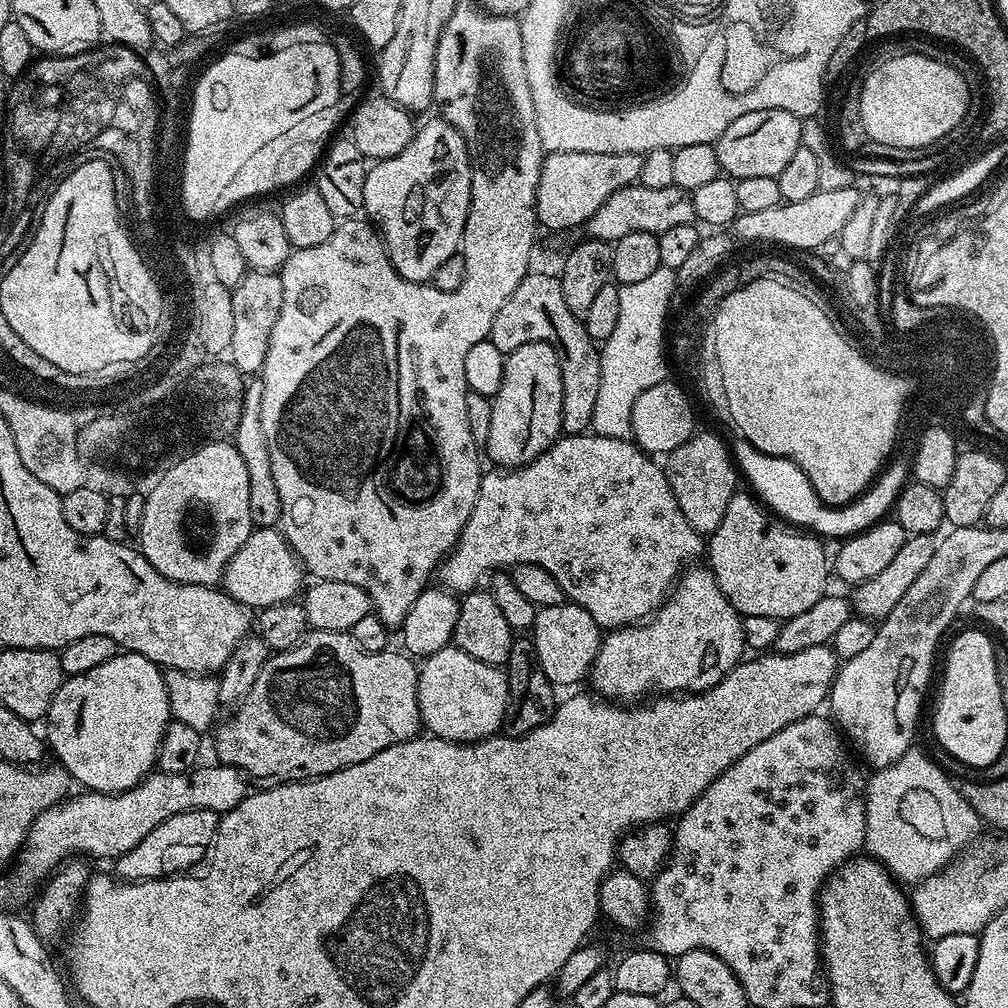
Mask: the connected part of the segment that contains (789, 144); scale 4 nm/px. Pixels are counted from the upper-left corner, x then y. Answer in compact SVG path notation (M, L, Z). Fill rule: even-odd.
M754 110L734 118L730 126L714 141L721 173L741 180L742 178L770 178L779 176L786 162L794 158L794 150L802 147L801 117L786 110Z

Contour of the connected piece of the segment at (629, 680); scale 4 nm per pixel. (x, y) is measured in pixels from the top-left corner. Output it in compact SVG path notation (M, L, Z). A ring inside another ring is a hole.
M707 566L696 567L689 567L677 579L651 619L639 626L609 631L601 639L590 673L593 693L609 702L640 702L653 694L705 692L706 689L713 688L731 668L741 663L745 655L743 652L746 652L743 619L736 607L728 601L726 594L722 594L712 569Z

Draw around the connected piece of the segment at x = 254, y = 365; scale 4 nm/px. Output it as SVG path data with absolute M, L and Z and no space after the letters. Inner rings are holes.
M249 270L242 282L238 282L238 286L232 289L232 301L234 331L230 334L230 346L227 350L230 363L242 374L259 373L266 362L270 330L274 330L274 322L278 322L278 310L282 310L282 282L279 275L275 272Z

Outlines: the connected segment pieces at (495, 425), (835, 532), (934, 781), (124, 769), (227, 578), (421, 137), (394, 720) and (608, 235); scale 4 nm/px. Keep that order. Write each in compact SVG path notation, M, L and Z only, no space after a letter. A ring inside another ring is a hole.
M530 342L529 344L523 344L518 346L518 350L507 353L504 361L504 377L502 382L498 386L495 396L491 397L492 413L490 414L490 434L488 435L488 442L486 445L486 456L493 460L493 465L499 466L504 470L511 470L514 468L520 468L523 464L529 464L534 458L538 458L542 455L550 445L555 444L558 437L561 435L562 429L560 423L564 417L564 411L562 410L562 398L564 397L564 391L562 390L562 370L560 369L560 359L558 354L550 345L546 342Z
M740 438L737 441L736 448L734 444L734 463L742 473L743 479L744 476L748 479L749 486L747 485L747 487L779 519L789 525L799 526L809 533L819 534L821 537L840 536L839 538L847 538L856 536L860 532L865 532L872 525L879 524L895 509L900 491L910 480L910 470L905 463L893 460L855 500L848 504L829 506L818 498L814 486L810 486L810 478L806 478L806 474L802 474L802 470L794 462L781 456L766 454L753 446L749 440Z
M910 750L906 754L902 754L902 758L898 758L890 766L873 771L866 780L866 791L864 794L864 805L866 806L866 838L864 839L866 845L866 852L871 859L880 861L884 868L891 876L896 877L897 881L904 886L915 886L924 880L927 876L933 876L935 872L940 872L946 865L952 863L957 855L969 847L977 839L978 833L976 831L982 828L982 821L980 815L972 809L966 802L966 798L962 798L959 787L927 756L924 752L916 752L917 750Z
M124 652L117 654L114 658L110 658L110 662L102 662L102 666L94 666L94 670L86 670L86 674L78 674L65 679L64 683L54 694L52 705L48 708L46 723L48 723L48 736L46 732L46 744L52 752L57 756L59 767L68 771L77 785L83 786L85 789L93 792L125 792L133 788L135 784L140 783L145 776L149 775L156 768L156 755L160 749L160 743L164 737L165 730L168 729L172 711L170 710L170 702L166 694L166 686L164 685L164 672L159 664L150 662L142 654L137 652Z
M279 527L257 528L252 531L250 538L246 538L246 542L242 542L238 554L230 558L224 571L222 588L230 598L242 602L247 608L261 610L295 601L302 592L300 576L301 561L297 560L283 531Z
M435 118L429 124L424 124L415 129L411 142L406 145L394 158L377 160L368 169L368 177L364 183L364 206L363 211L367 219L378 229L385 248L388 249L388 257L392 259L392 264L396 268L403 280L408 280L412 284L423 284L431 281L435 277L438 266L446 262L446 258L457 255L462 244L464 234L464 220L468 216L468 204L472 201L472 164L468 161L468 147L462 138L462 134L454 126L450 126L442 118Z
M305 631L292 648L269 655L265 664L261 666L261 672L258 674L257 680L252 687L250 687L249 692L240 703L235 705L234 711L236 713L229 720L221 719L215 725L217 756L215 759L219 763L227 764L230 768L243 770L249 777L251 777L250 775L260 778L280 776L276 778L283 778L288 782L314 780L318 776L329 776L331 772L349 768L358 762L366 762L366 758L370 758L390 746L413 740L421 731L418 690L416 689L417 675L417 665L403 651L397 650L397 652L392 652L392 650L385 650L378 653L366 653L356 645L351 635L347 632Z
M637 182L631 184L628 188L610 194L610 198L606 198L606 202L602 202L602 206L598 206L598 210L589 218L586 231L588 231L587 235L593 240L615 242L618 238L626 238L626 234L634 234L635 232L655 232L659 234L671 230L673 226L686 226L695 220L694 202L691 195L684 189L671 184L662 190L654 190L650 186L642 186Z

